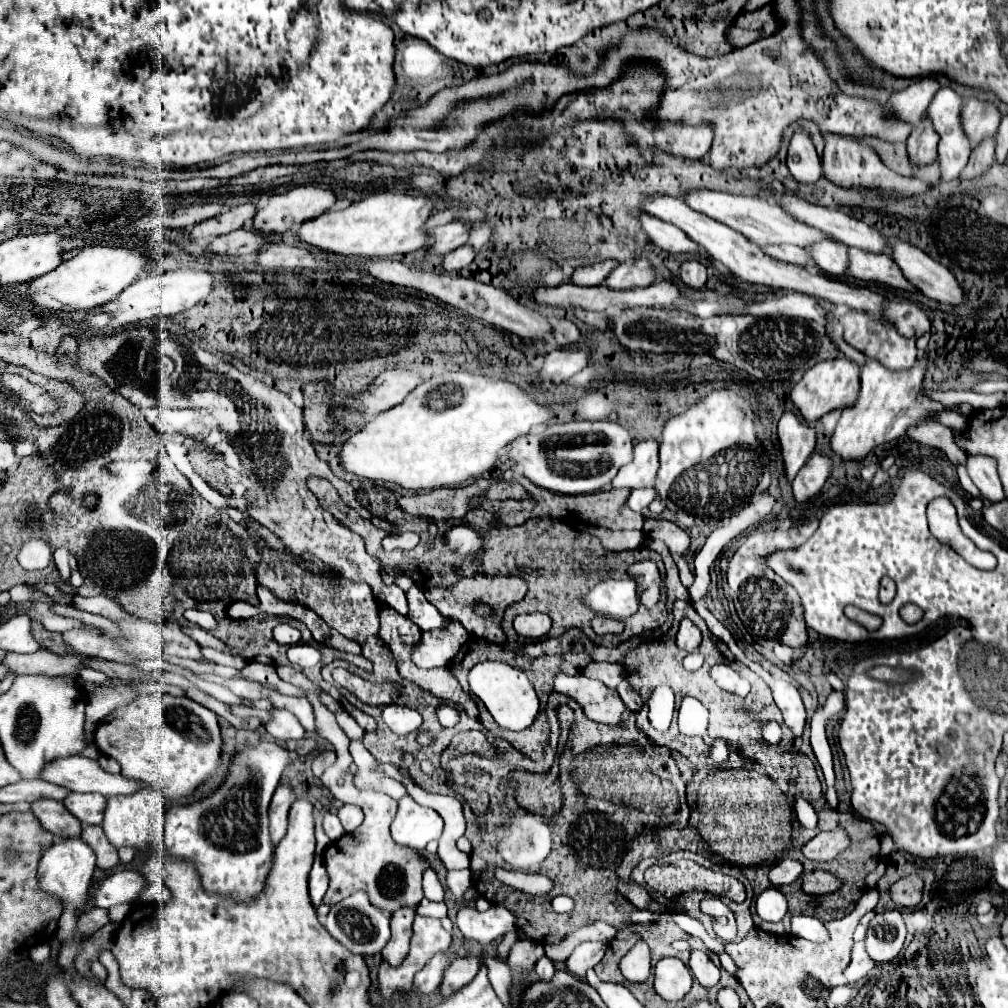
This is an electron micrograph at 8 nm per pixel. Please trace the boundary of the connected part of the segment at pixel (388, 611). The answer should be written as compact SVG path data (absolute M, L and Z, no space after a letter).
M388 605L380 607L380 619L382 619L380 637L386 641L402 641L402 649L406 649L406 653L412 653L410 649L414 649L414 645L418 645L422 637L418 625L414 625L408 617L400 615Z

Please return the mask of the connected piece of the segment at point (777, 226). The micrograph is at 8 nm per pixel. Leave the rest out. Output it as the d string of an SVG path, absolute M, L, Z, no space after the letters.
M692 189L690 193L684 195L684 201L696 209L702 211L704 215L740 231L744 237L754 241L756 245L780 245L780 243L790 243L790 245L800 245L800 247L810 247L818 241L832 239L830 235L794 219L788 215L784 209L778 209L778 205L770 205L770 201L764 201L760 197L746 197L746 195L732 195L732 193L720 193L720 191L708 191L708 189Z

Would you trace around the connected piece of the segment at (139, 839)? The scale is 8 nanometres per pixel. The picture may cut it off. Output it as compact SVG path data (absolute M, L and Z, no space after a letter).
M144 787L134 795L126 797L110 797L104 813L104 833L114 847L132 847L136 851L146 849L162 849L162 835L164 835L164 819L166 819L166 805L160 791L152 787Z

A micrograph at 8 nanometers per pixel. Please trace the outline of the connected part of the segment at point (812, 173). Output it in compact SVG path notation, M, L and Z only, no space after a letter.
M798 129L790 141L788 149L788 169L792 177L800 183L816 183L822 177L820 157L808 139L808 135Z

